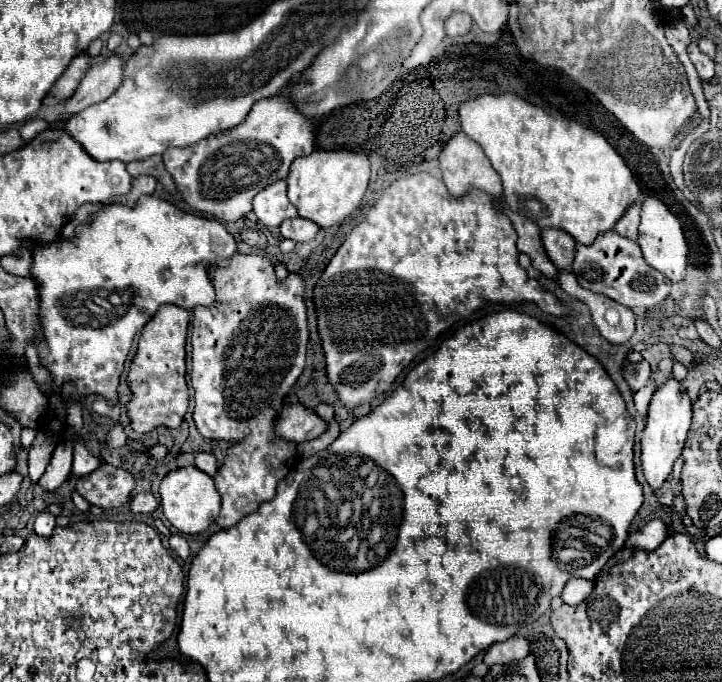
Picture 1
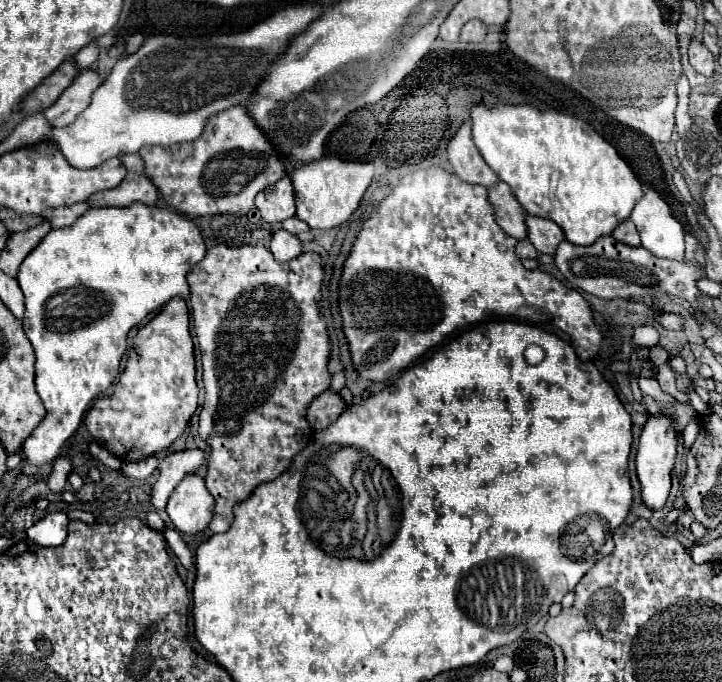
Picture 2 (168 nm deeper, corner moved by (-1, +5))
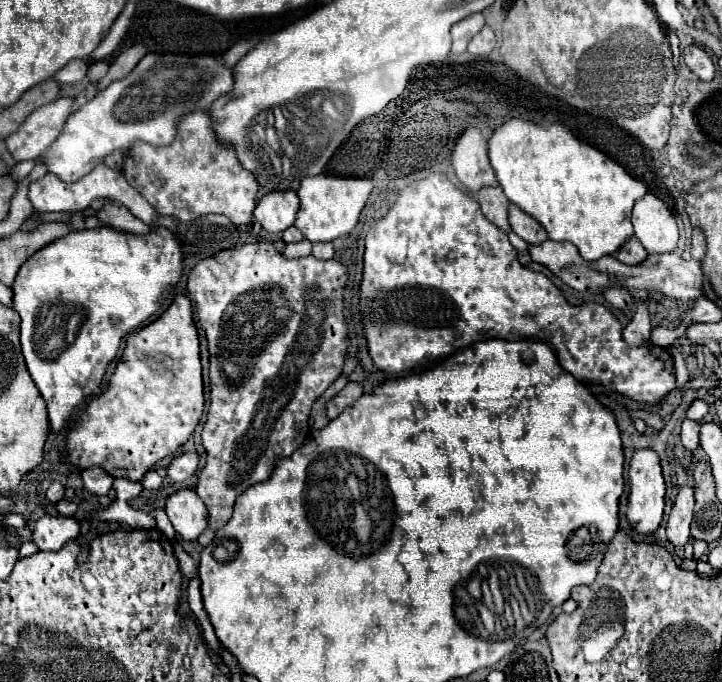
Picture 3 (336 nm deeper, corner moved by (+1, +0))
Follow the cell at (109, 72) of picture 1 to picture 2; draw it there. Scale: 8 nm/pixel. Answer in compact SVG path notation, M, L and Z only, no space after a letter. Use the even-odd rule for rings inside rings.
M82 71L74 83L58 97L58 101L44 111L44 117L52 123L52 127L66 127L74 123L74 119L90 105L90 97L100 87L100 83L102 77L98 71Z

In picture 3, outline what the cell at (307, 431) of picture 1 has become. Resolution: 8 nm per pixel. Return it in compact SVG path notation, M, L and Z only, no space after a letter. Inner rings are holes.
M348 382L346 388L340 390L340 392L328 402L328 406L326 406L328 418L334 420L348 404L356 402L360 396L362 396L362 384L358 384L358 382Z

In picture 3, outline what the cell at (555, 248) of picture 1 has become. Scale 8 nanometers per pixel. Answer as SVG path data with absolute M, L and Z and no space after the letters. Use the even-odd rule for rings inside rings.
M516 204L508 206L508 220L510 220L512 232L516 232L528 244L540 244L540 242L548 240L546 230L532 216L528 216L520 208L516 208Z

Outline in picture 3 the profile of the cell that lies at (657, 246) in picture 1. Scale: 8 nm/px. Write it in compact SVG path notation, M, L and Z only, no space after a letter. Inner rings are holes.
M646 194L632 210L634 234L648 254L672 252L678 242L678 226L666 204L654 194Z

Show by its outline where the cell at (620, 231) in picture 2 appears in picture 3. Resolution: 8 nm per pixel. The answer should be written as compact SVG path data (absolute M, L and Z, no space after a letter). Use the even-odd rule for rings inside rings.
M630 238L618 252L616 252L616 258L628 266L636 266L636 264L642 264L644 258L648 256L648 252L644 250L644 246L636 240L636 238Z

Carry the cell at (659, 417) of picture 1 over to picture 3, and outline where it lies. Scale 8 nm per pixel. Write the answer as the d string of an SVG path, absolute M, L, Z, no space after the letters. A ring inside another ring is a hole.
M644 448L644 450L634 452L630 460L630 470L628 470L628 486L630 486L630 492L628 492L626 518L632 530L636 530L638 534L654 534L664 514L664 492L666 492L660 460L654 450Z

